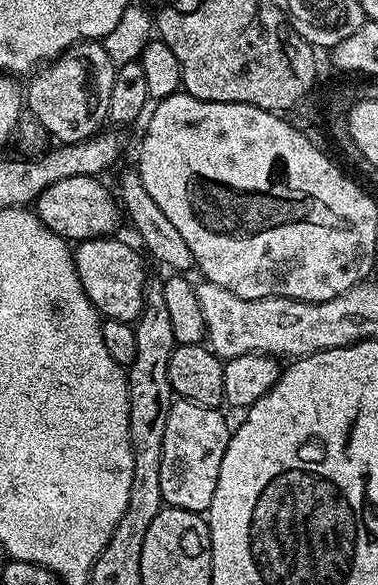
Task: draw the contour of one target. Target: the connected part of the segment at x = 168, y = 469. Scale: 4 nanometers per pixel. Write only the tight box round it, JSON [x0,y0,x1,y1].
[159,400,231,514]

